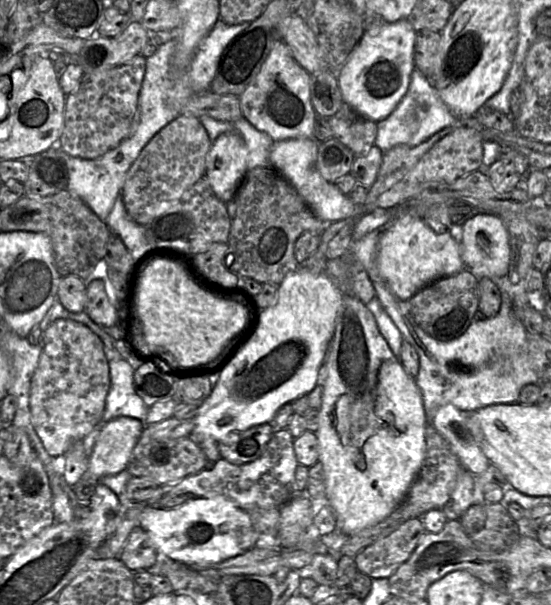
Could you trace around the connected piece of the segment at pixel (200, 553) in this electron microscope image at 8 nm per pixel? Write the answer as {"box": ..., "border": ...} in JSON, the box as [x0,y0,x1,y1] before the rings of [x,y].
{"box":[139,495,257,568],"border":[[[223,495],[198,497],[173,509],[145,506],[140,511],[139,526],[149,534],[159,554],[193,568],[233,558],[255,547],[257,541],[249,513]]]}

